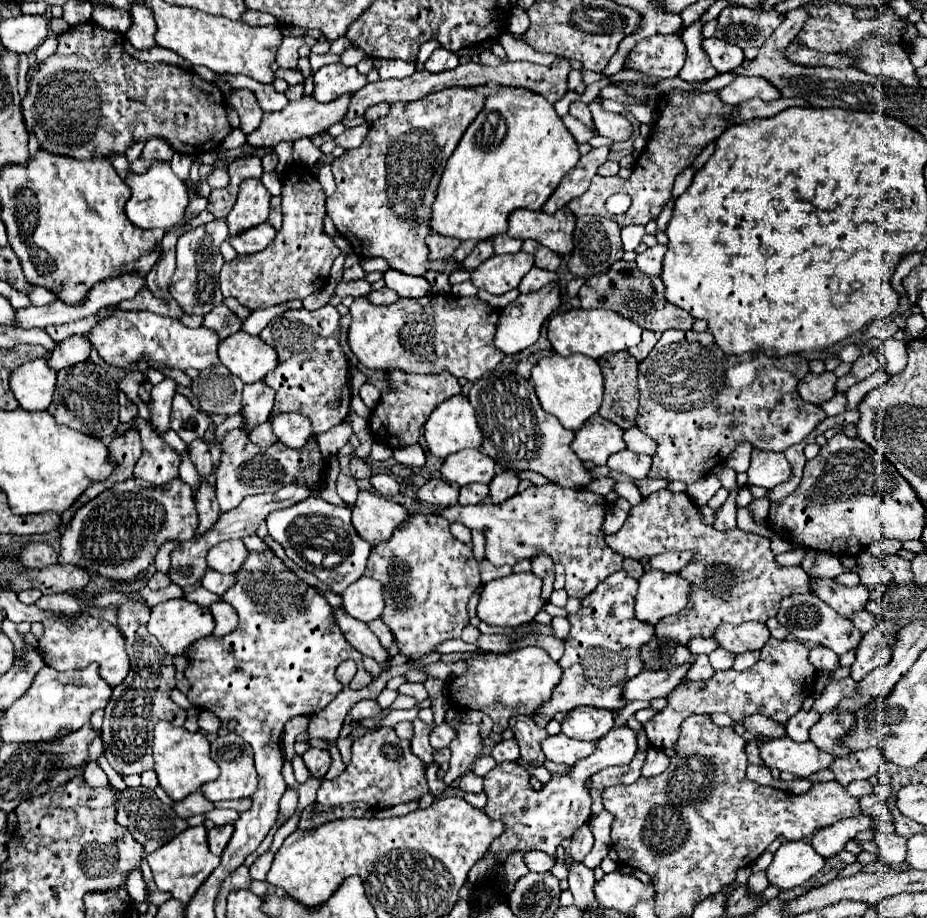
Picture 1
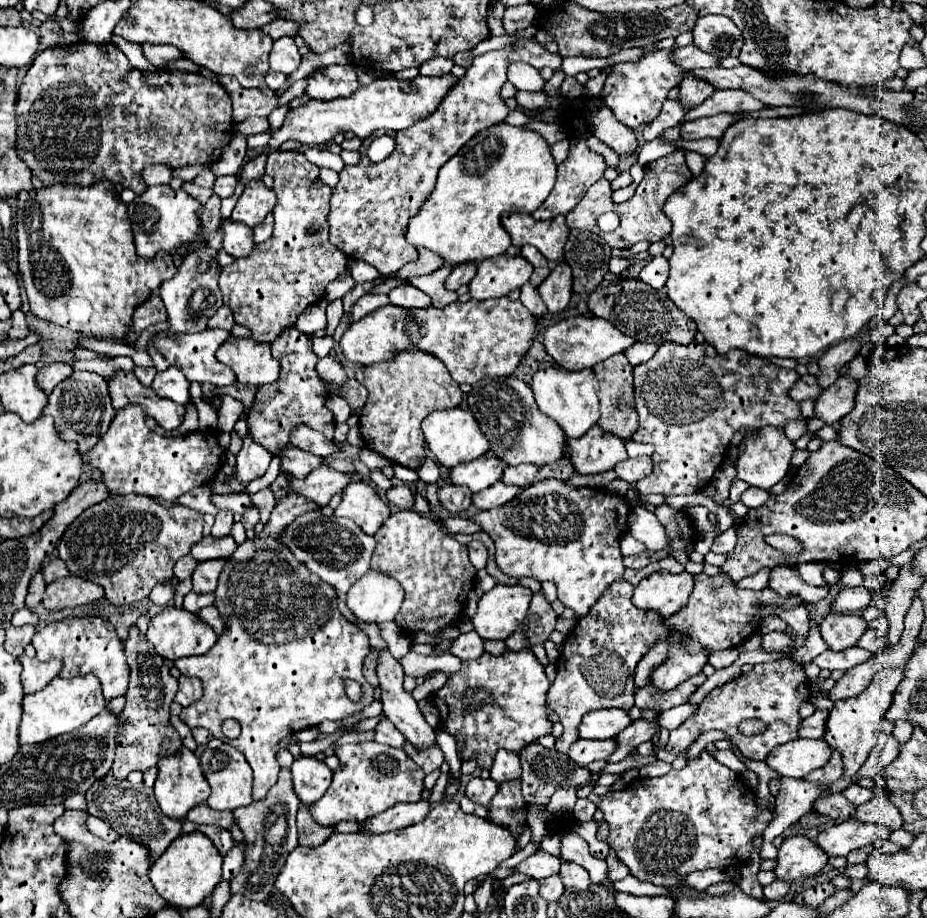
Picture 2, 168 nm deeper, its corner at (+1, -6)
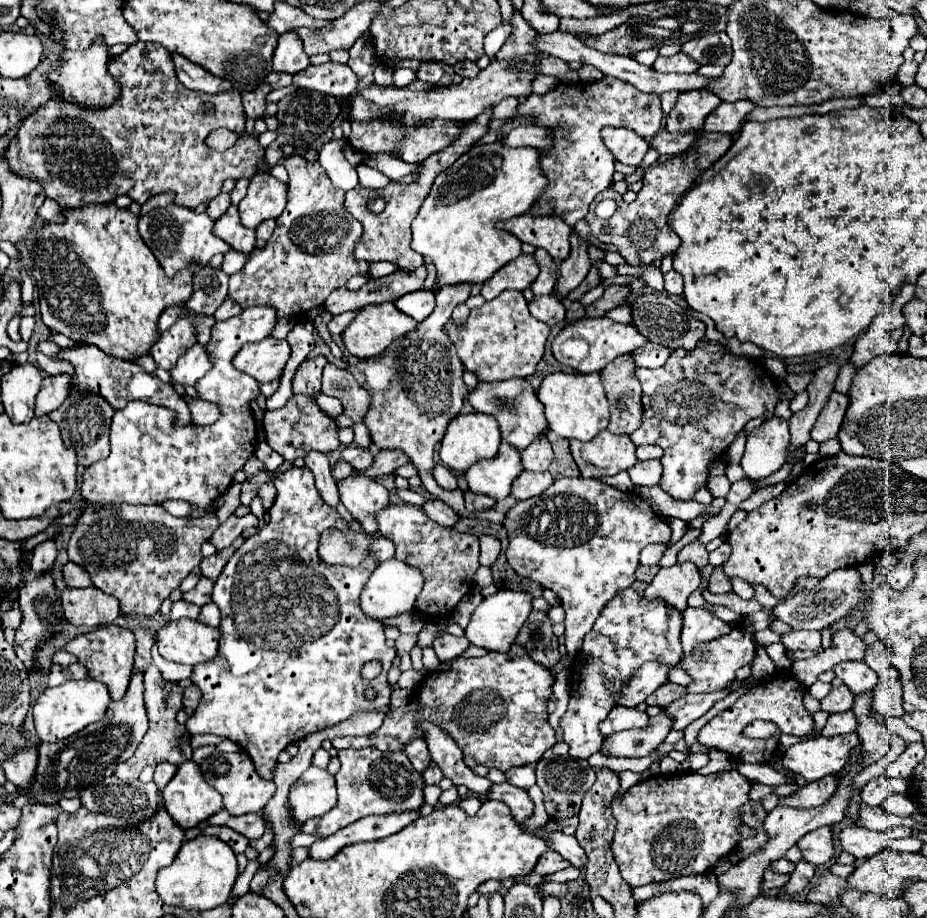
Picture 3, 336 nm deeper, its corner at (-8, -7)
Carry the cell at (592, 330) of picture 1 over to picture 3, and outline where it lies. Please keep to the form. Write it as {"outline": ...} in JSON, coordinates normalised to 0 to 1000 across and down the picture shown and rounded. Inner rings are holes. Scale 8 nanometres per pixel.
{"outline":[[[633,345],[633,347],[620,350],[620,352],[616,352],[616,354],[612,354],[609,358],[603,361],[603,365],[597,369],[597,387],[601,389],[603,395],[607,395],[607,398],[612,398],[612,400],[616,400],[616,402],[620,402],[625,406],[640,406],[640,404],[648,404],[663,389],[668,389],[672,385],[681,385],[683,380],[691,378],[696,371],[698,369],[683,354],[663,352],[663,350],[655,347],[655,345],[646,345],[646,347]],[[616,369],[631,369],[635,374],[633,389],[629,389],[629,391],[616,391],[616,389],[612,389],[612,387],[605,385],[605,376],[612,374],[612,371],[616,371]]]}

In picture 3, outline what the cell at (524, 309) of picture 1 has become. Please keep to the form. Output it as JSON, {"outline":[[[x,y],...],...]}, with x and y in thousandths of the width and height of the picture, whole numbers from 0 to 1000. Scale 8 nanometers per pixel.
{"outline":[[[616,256],[616,278],[605,286],[603,291],[603,306],[601,306],[601,321],[609,326],[625,308],[633,302],[635,295],[635,280],[633,280],[633,269],[629,263]]]}

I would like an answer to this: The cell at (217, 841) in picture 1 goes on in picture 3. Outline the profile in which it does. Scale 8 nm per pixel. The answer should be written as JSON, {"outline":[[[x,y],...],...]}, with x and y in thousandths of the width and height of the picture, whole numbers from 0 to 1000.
{"outline":[[[219,899],[219,910],[232,910],[232,912],[236,912],[238,916],[243,916],[251,925],[251,929],[262,929],[266,925],[266,920],[269,920],[269,914],[264,910],[247,903],[247,901]]]}

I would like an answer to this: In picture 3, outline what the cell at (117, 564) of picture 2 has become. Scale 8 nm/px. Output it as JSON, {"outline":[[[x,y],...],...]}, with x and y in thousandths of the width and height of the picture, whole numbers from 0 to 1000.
{"outline":[[[131,548],[131,550],[107,550],[107,552],[105,550],[94,550],[94,554],[85,563],[85,568],[81,570],[79,583],[77,583],[74,594],[72,594],[72,605],[74,605],[74,609],[79,613],[87,615],[98,626],[98,633],[100,633],[102,639],[107,639],[109,644],[115,644],[118,648],[122,648],[122,650],[128,653],[131,668],[133,670],[139,670],[139,672],[143,672],[143,670],[159,670],[161,672],[161,670],[165,670],[165,668],[172,666],[176,653],[180,653],[184,648],[184,644],[195,637],[195,633],[200,631],[200,626],[206,624],[215,615],[215,611],[219,607],[217,605],[217,594],[219,594],[219,589],[225,587],[225,583],[230,583],[230,578],[234,574],[236,574],[236,568],[234,568],[234,561],[232,559],[225,559],[221,563],[200,563],[200,565],[193,565],[193,563],[187,563],[184,559],[180,559],[174,550],[139,550],[139,548]]]}

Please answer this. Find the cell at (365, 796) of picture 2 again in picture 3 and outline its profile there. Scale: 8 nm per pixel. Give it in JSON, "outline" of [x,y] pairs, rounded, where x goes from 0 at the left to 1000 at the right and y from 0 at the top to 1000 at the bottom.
{"outline":[[[402,814],[387,818],[370,816],[364,820],[364,825],[368,829],[368,838],[361,844],[366,862],[364,877],[353,888],[327,897],[325,905],[344,912],[355,912],[396,888],[417,888],[424,883],[452,881],[458,875],[456,846],[452,840],[448,840],[448,836],[443,836],[443,829],[439,827],[437,818],[407,818]]]}

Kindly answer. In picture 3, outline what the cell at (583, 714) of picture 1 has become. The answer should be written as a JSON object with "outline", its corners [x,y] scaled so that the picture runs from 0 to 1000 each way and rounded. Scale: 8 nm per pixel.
{"outline":[[[661,770],[655,783],[646,790],[646,796],[648,801],[659,801],[672,794],[689,794],[689,792],[696,792],[698,788],[700,788],[698,777],[691,777],[679,770]]]}

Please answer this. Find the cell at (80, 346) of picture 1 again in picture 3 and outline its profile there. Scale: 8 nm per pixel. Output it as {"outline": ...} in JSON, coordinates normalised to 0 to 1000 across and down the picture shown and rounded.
{"outline":[[[66,406],[66,408],[49,411],[44,426],[40,430],[40,437],[38,437],[38,452],[44,454],[61,446],[70,437],[74,426],[77,426],[77,408]]]}

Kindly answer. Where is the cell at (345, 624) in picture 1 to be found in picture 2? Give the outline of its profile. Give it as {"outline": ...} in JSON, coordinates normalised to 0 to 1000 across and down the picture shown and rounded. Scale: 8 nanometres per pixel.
{"outline":[[[410,708],[410,723],[408,723],[408,739],[410,739],[410,747],[412,747],[412,767],[414,767],[414,778],[419,780],[421,786],[425,786],[425,791],[438,802],[438,806],[451,815],[451,817],[460,817],[464,813],[470,810],[470,795],[462,791],[462,786],[457,784],[455,776],[451,773],[449,763],[444,760],[444,756],[440,756],[434,749],[434,739],[436,739],[436,730],[431,725],[431,721],[427,717],[421,715],[419,708]]]}

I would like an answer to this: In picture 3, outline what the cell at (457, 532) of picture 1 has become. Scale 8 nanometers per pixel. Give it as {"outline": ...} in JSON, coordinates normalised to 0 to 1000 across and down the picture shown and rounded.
{"outline":[[[519,583],[517,589],[519,589],[519,615],[530,618],[540,600],[540,594],[534,585],[528,585],[528,583]]]}

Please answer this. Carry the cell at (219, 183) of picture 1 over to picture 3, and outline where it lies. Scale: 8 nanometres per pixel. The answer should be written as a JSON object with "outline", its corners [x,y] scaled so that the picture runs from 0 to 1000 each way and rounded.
{"outline":[[[258,195],[249,208],[249,221],[251,223],[258,223],[258,219],[264,215],[266,210],[266,204],[269,204],[269,195]]]}

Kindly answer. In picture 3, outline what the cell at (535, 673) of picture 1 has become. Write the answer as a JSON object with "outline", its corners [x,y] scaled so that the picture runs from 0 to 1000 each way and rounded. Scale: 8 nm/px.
{"outline":[[[553,703],[547,711],[530,709],[523,716],[493,716],[487,722],[484,733],[467,731],[450,748],[448,759],[456,766],[456,775],[446,777],[437,768],[420,772],[409,796],[396,803],[364,803],[357,809],[364,818],[394,814],[428,818],[435,816],[435,809],[441,805],[454,803],[450,785],[465,785],[491,805],[508,838],[523,833],[528,838],[547,840],[556,833],[575,833],[601,807],[599,796],[590,785],[594,748],[594,731],[577,722],[566,705],[560,703]]]}

